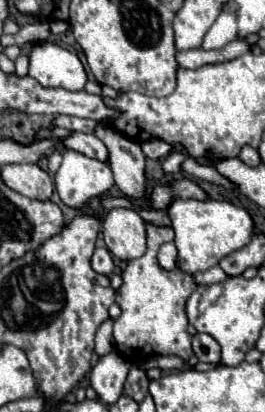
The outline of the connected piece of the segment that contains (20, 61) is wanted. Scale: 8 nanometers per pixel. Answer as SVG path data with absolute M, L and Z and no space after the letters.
M30 43L28 45L24 45L22 47L22 53L20 53L20 57L16 59L16 75L26 75L28 73L28 53L30 53Z

